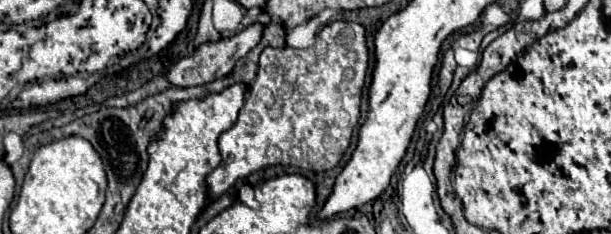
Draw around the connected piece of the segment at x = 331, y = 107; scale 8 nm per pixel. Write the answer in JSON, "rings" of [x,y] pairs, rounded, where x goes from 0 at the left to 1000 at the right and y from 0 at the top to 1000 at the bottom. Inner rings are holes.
{"rings":[[[552,85],[522,128],[519,171],[509,205],[444,205],[437,197],[424,248],[424,308],[417,350],[408,368],[398,462],[391,470],[388,521],[358,581],[362,701],[339,752],[342,838],[355,846],[372,821],[388,769],[440,709],[480,709],[493,726],[542,726],[555,701],[565,641],[571,632],[578,547],[588,521],[591,470],[591,376],[604,291],[604,205],[597,120],[584,94]]]}

